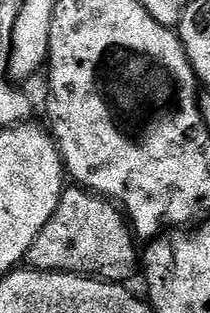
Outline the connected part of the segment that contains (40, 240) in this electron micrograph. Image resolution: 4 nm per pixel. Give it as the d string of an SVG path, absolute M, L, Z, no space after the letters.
M69 187L62 192L51 219L47 219L47 227L43 227L35 243L31 243L27 265L44 273L100 275L106 281L125 283L139 269L139 245L137 249L136 243L126 214L114 202L87 189Z

